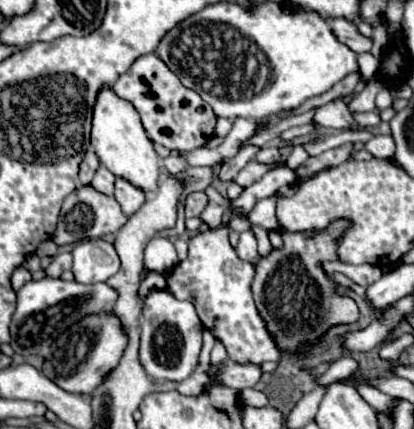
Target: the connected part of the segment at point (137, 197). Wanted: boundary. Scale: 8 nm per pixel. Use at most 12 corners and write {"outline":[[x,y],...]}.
{"outline":[[116,178],[114,198],[126,216],[138,212],[144,192],[124,178]]}

